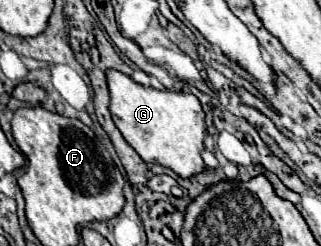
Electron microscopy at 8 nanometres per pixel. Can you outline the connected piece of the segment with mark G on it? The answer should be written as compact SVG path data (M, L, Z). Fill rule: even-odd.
M117 70L107 72L107 82L111 92L111 116L127 144L145 162L171 168L181 178L193 178L205 170L201 158L207 134L205 112L193 94L145 88Z

